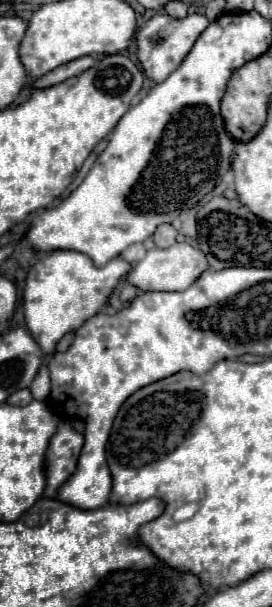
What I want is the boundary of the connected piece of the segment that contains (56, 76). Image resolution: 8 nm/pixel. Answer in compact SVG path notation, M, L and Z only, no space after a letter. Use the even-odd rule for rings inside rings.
M92 56L76 58L76 60L72 60L72 62L64 64L64 66L60 66L60 68L56 68L56 70L48 72L46 76L42 76L42 78L34 84L34 88L46 88L46 86L58 84L58 82L64 82L64 80L68 80L68 78L72 78L72 76L78 76L78 74L82 74L84 70L88 70L94 62L96 62L96 60L94 60Z

